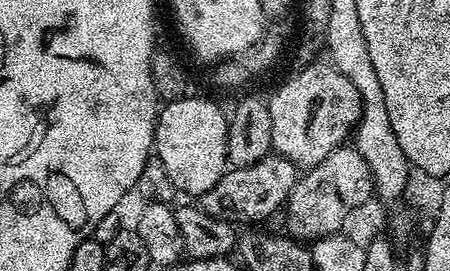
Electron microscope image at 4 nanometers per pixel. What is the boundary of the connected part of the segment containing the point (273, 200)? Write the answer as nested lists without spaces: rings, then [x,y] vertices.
[[[269,155],[258,163],[241,169],[229,168],[214,183],[210,191],[206,191],[199,198],[200,208],[206,210],[212,217],[222,221],[241,223],[264,223],[271,213],[281,212],[282,206],[287,202],[290,191],[298,180],[297,166],[279,155]]]

